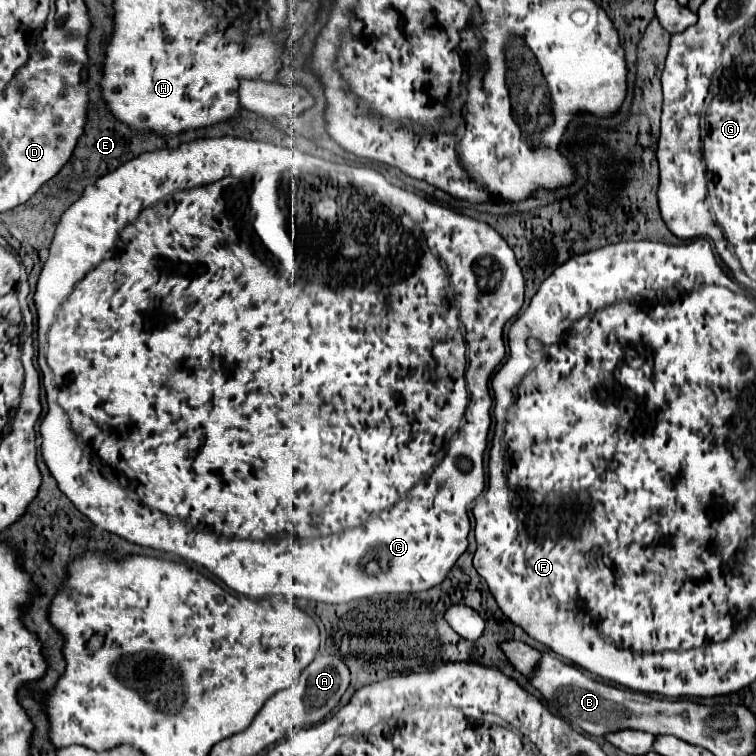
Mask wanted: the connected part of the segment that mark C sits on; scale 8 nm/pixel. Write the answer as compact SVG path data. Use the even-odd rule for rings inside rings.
M234 136L198 138L192 142L184 142L178 148L144 152L138 158L122 164L114 172L98 178L92 186L88 186L84 190L82 198L78 202L74 202L62 214L62 218L56 226L56 236L52 240L50 256L46 260L42 274L40 274L40 280L38 280L34 302L36 302L38 320L37 339L39 342L42 340L46 342L46 354L42 352L42 356L44 356L44 364L48 366L48 372L42 372L42 376L44 376L42 380L46 386L48 408L50 408L40 424L40 436L42 436L40 452L42 452L42 458L48 466L50 474L56 478L60 490L96 526L102 526L104 530L118 534L118 536L126 538L128 542L156 548L162 552L170 552L170 554L176 554L188 562L200 564L206 570L210 570L212 574L216 574L236 594L244 594L250 598L292 596L292 598L308 598L308 600L326 602L326 604L344 604L344 602L358 600L358 598L370 598L374 594L428 590L432 586L438 586L446 578L446 574L454 566L454 562L466 552L466 548L468 548L466 538L468 538L468 530L470 530L468 506L478 494L482 494L484 482L486 482L484 480L484 450L488 444L488 430L492 424L492 418L490 418L492 400L488 394L488 380L490 380L490 374L494 372L496 364L500 364L504 358L502 328L510 318L514 318L520 312L522 302L524 302L524 278L522 278L522 270L516 262L516 256L514 256L512 248L506 244L506 240L494 228L490 228L487 223L478 222L474 218L468 218L468 216L452 212L452 210L446 210L440 204L433 203L427 197L414 192L394 188L372 168L364 168L364 166L352 168L346 164L332 162L332 166L312 166L312 174L304 174L304 170L300 170L300 166L296 166L296 158L292 158L292 154L288 154L288 146L274 146L274 144L264 144L258 140L242 140L242 138L234 138ZM260 166L284 166L284 170L280 170L280 190L284 190L284 206L288 206L288 214L284 214L284 234L286 234L284 238L276 238L276 230L260 230L260 226L256 226L256 214L252 214L252 206L248 206L248 194L252 194L252 174L256 174L256 170L260 170ZM148 326L152 326L152 342L148 342Z

